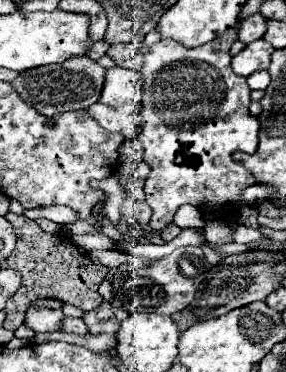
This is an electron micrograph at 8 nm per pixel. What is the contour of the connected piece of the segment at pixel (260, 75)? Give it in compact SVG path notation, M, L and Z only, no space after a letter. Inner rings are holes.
M255 71L247 77L247 83L251 89L265 89L269 85L269 73L267 71Z

